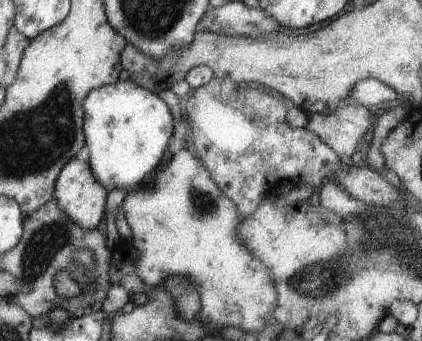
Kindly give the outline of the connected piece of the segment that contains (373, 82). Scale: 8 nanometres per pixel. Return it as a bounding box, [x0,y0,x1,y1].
[343,78,398,106]

